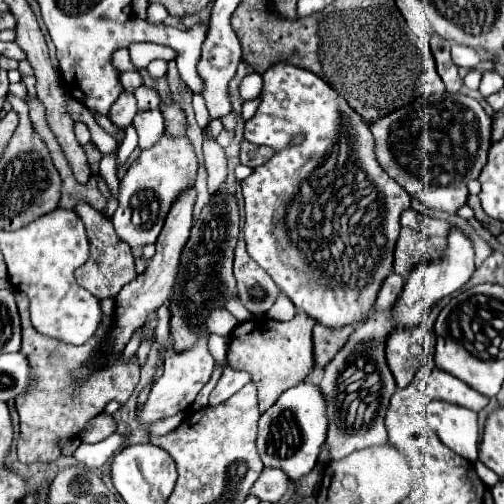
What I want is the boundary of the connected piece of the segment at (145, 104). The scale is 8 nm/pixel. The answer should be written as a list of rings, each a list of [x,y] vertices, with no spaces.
[[[141,85],[135,89],[135,97],[137,97],[137,105],[141,111],[147,111],[147,109],[155,109],[159,103],[161,103],[161,97],[159,97],[159,91],[155,87],[147,87],[147,85]]]

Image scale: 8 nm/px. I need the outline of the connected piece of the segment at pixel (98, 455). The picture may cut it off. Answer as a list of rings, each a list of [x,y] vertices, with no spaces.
[[[113,433],[111,437],[103,439],[101,443],[95,443],[95,445],[79,445],[79,449],[75,451],[75,459],[81,461],[85,467],[101,467],[103,463],[107,463],[121,447],[125,437]]]

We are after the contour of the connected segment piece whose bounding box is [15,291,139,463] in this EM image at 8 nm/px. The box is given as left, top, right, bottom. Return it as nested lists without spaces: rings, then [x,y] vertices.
[[[15,291],[15,301],[19,307],[21,327],[23,327],[21,353],[29,359],[29,363],[33,367],[33,375],[37,377],[35,387],[29,393],[15,399],[17,413],[19,413],[19,427],[21,427],[21,435],[19,435],[19,443],[17,443],[17,457],[21,463],[35,463],[35,461],[51,463],[61,455],[61,451],[57,447],[59,439],[77,437],[89,419],[103,413],[103,407],[111,399],[115,399],[123,405],[131,397],[131,393],[135,391],[135,387],[139,383],[139,365],[137,365],[137,357],[133,357],[129,363],[123,363],[119,357],[113,365],[97,369],[83,385],[75,385],[75,379],[73,379],[75,369],[95,359],[99,345],[103,343],[103,337],[111,329],[115,301],[101,299],[101,313],[103,313],[101,329],[97,335],[93,335],[93,339],[87,339],[87,343],[83,343],[79,347],[39,335],[33,329],[31,319],[29,319],[27,295],[23,291]]]

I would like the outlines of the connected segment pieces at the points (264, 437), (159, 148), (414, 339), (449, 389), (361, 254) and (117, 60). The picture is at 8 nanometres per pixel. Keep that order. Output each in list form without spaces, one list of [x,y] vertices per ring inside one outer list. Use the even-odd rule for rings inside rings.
[[[305,381],[297,387],[287,389],[279,397],[279,401],[261,415],[257,453],[265,467],[279,467],[291,481],[297,481],[315,467],[325,437],[327,437],[325,399],[315,383]]]
[[[163,133],[153,147],[141,149],[139,157],[131,163],[125,177],[119,181],[119,207],[111,219],[117,237],[129,243],[133,249],[155,243],[163,229],[169,207],[183,191],[195,185],[197,167],[197,153],[185,135],[171,137]]]
[[[419,325],[417,329],[395,331],[387,339],[387,363],[397,381],[397,387],[403,389],[411,383],[415,371],[431,353],[431,335]]]
[[[433,369],[427,381],[429,381],[427,393],[431,399],[441,399],[441,401],[455,403],[455,405],[461,405],[473,411],[481,411],[489,403],[489,397],[477,393],[467,383],[463,383],[461,379],[441,369]]]
[[[281,61],[263,73],[261,103],[255,117],[245,123],[245,139],[277,149],[277,155],[241,181],[247,253],[275,279],[293,305],[317,323],[331,329],[353,323],[359,327],[367,321],[377,291],[393,269],[393,251],[401,229],[399,217],[411,203],[407,191],[377,163],[375,141],[367,123],[315,73]],[[297,133],[305,133],[305,141],[291,145],[289,141]]]
[[[127,49],[117,50],[112,57],[112,63],[115,68],[121,72],[125,71],[137,71],[138,69],[132,64]]]

